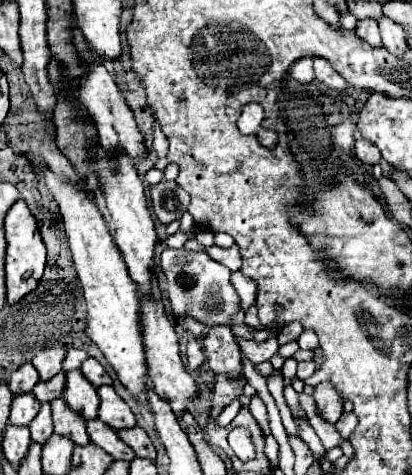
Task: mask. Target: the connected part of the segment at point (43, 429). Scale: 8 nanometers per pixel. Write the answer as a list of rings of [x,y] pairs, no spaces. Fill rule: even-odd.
[[[43,403],[37,417],[29,425],[31,439],[37,443],[45,443],[47,437],[53,433],[53,421],[51,421],[51,405]]]

